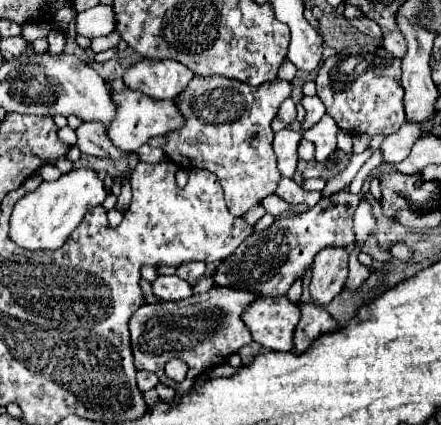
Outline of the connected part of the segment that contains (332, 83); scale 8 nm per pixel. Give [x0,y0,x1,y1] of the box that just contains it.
[315,43,405,135]

